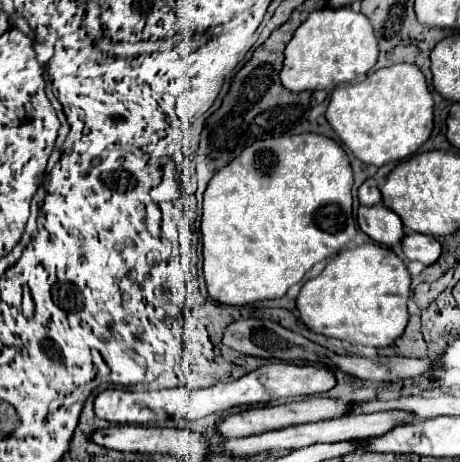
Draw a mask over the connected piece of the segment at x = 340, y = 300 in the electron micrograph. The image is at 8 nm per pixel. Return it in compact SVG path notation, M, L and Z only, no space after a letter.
M366 243L366 245L338 253L318 277L308 279L296 297L296 309L300 313L298 319L314 333L348 341L352 345L388 347L406 329L408 297L410 297L410 273L404 261L388 247L382 247L378 243Z

